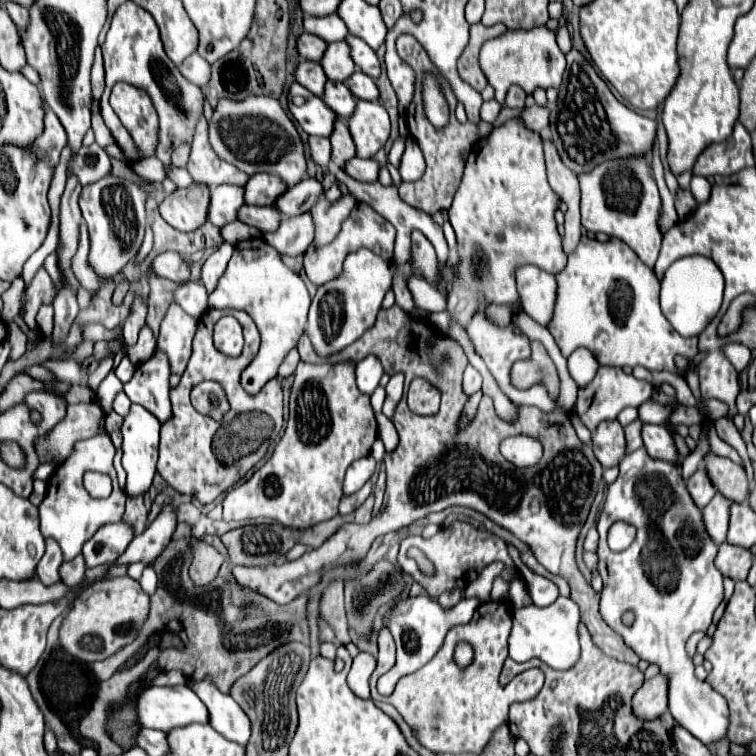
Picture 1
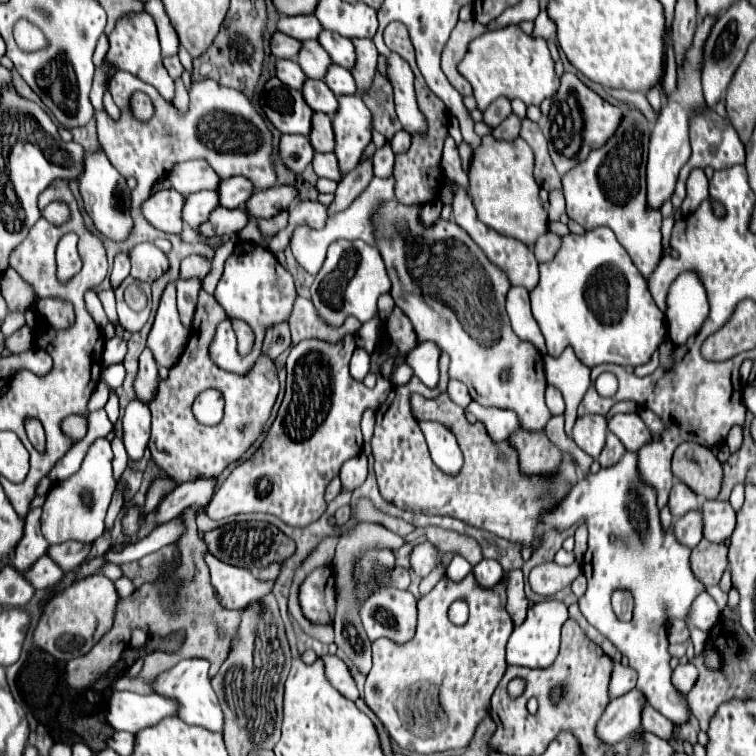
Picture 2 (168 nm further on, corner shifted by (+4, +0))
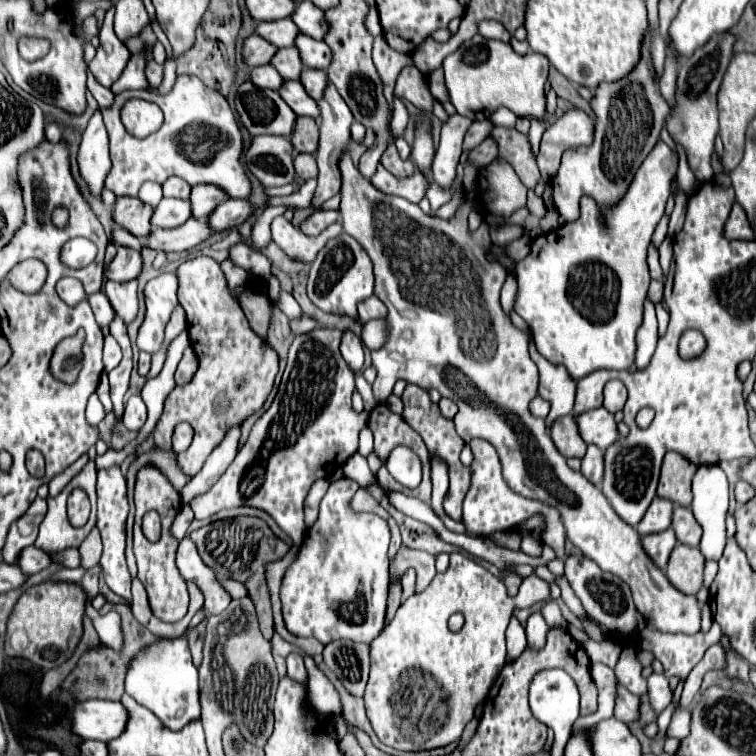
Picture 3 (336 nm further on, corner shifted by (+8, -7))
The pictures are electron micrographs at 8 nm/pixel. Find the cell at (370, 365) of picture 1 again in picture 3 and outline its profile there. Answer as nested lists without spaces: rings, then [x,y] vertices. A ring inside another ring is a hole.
[[[352,330],[342,332],[342,342],[340,342],[340,352],[344,360],[350,364],[354,372],[358,372],[364,364],[364,352],[362,352],[362,342]]]

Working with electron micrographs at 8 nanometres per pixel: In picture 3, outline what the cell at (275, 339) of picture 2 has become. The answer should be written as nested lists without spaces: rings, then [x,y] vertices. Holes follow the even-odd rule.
[[[242,286],[236,288],[236,296],[238,296],[238,302],[240,302],[250,326],[256,328],[258,336],[266,338],[268,322],[270,322],[270,316],[272,316],[270,300],[264,294],[254,294],[254,290],[242,288]]]

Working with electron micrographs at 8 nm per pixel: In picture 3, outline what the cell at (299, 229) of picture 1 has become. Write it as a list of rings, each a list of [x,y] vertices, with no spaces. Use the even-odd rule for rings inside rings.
[[[316,210],[304,224],[302,232],[308,236],[318,236],[326,226],[340,220],[340,210]]]

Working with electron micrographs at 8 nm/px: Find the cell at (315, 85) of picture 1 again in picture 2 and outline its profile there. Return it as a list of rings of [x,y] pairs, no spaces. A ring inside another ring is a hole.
[[[280,59],[276,63],[276,77],[282,83],[286,83],[288,87],[294,87],[294,89],[302,89],[302,83],[308,79],[304,75],[304,71],[298,67],[298,63],[296,61],[288,61],[288,59],[286,61]]]

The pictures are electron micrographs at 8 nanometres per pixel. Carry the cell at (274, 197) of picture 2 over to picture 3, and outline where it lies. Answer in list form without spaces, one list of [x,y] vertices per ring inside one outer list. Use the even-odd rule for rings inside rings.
[[[228,198],[226,202],[218,204],[212,210],[212,214],[206,218],[206,222],[214,232],[222,232],[222,230],[240,226],[250,214],[252,214],[252,208],[250,208],[248,200],[232,200],[232,198]]]

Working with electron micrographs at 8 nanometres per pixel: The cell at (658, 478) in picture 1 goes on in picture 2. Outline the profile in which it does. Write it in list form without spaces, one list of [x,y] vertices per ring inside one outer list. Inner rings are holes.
[[[628,451],[616,465],[600,469],[600,473],[590,475],[588,479],[580,479],[576,487],[570,491],[570,495],[550,513],[542,517],[542,523],[546,527],[566,529],[566,525],[576,523],[578,519],[588,521],[588,553],[584,557],[584,573],[588,577],[588,591],[582,599],[578,599],[582,615],[588,619],[590,625],[594,625],[604,637],[608,637],[630,661],[630,667],[638,671],[638,685],[648,703],[668,717],[676,725],[684,725],[690,719],[690,707],[686,703],[686,695],[682,695],[674,683],[672,683],[672,667],[670,667],[670,653],[668,653],[668,627],[672,619],[686,619],[690,615],[690,607],[694,599],[706,589],[702,581],[694,579],[694,573],[690,573],[690,547],[682,547],[678,543],[672,527],[668,531],[660,525],[660,511],[656,505],[656,491],[648,483],[642,483],[642,477],[638,475],[638,453]],[[610,535],[616,535],[614,541],[610,541]],[[614,591],[630,591],[634,597],[634,619],[630,623],[622,623],[616,619],[610,595]]]

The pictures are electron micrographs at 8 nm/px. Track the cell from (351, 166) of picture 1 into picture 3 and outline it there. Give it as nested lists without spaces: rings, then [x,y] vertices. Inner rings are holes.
[[[296,154],[294,156],[294,170],[296,170],[296,176],[300,176],[302,180],[308,180],[308,178],[316,178],[318,176],[318,166],[316,166],[316,158],[314,154]]]

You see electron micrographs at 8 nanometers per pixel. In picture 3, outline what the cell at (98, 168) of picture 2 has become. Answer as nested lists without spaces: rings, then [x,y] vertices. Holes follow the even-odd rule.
[[[100,108],[92,114],[84,136],[82,144],[78,150],[78,164],[80,164],[80,174],[90,186],[92,194],[100,196],[100,190],[104,188],[104,178],[106,172],[110,170],[110,156],[108,156],[108,134],[102,122],[102,112]]]

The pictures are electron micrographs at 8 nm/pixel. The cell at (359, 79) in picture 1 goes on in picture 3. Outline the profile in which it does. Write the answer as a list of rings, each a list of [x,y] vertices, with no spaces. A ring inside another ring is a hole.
[[[304,68],[302,70],[302,80],[300,84],[306,88],[306,92],[314,98],[320,100],[322,92],[326,88],[326,72],[324,70],[312,70],[312,68]]]

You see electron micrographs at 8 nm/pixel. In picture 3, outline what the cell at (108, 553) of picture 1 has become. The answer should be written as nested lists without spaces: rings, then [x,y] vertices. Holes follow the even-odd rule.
[[[26,546],[26,550],[22,550],[22,554],[18,556],[16,564],[24,574],[36,574],[42,568],[50,566],[52,562],[50,562],[50,556],[44,550],[40,550],[36,546]]]

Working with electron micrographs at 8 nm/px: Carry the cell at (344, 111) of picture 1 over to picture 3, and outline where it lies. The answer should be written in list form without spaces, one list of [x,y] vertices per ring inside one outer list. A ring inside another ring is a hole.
[[[282,82],[282,86],[278,88],[278,94],[298,116],[312,116],[312,118],[320,116],[318,104],[306,94],[306,90],[304,90],[304,86],[300,86],[300,82]]]

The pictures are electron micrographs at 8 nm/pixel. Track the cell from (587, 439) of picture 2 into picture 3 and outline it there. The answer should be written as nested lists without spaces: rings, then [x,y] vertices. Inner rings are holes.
[[[562,416],[552,422],[548,434],[564,458],[582,458],[586,454],[586,442],[580,438],[578,426],[572,416]]]

